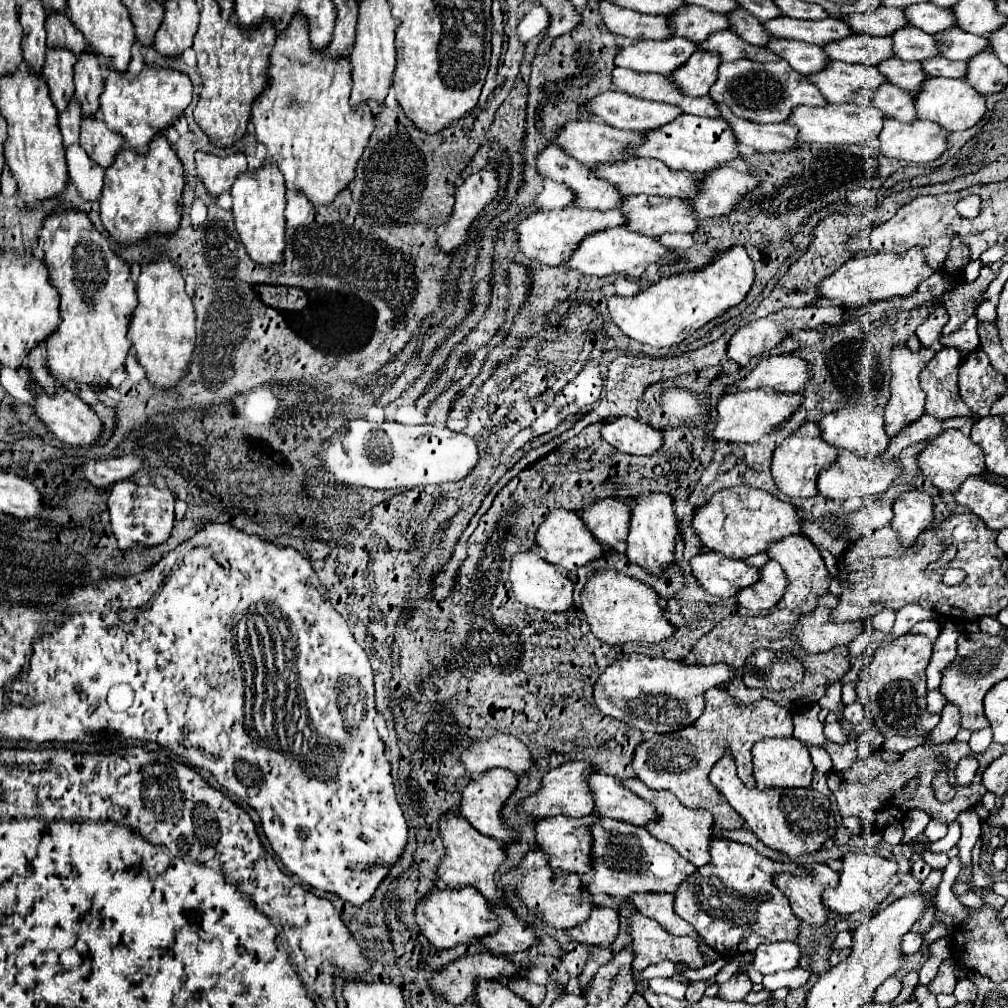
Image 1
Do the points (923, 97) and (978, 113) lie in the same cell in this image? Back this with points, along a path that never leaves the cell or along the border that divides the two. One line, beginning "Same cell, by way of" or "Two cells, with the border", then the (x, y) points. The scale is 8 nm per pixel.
Same cell, by way of (951, 100)

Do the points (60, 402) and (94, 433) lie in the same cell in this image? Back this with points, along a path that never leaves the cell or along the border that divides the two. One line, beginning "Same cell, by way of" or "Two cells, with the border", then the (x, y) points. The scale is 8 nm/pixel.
Same cell, by way of (85, 429)

